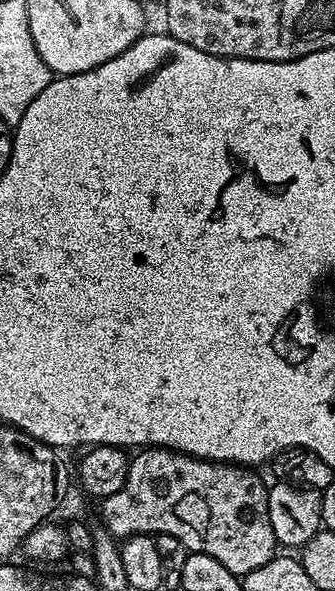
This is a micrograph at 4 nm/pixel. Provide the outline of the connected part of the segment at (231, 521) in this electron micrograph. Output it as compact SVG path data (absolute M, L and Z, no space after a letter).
M145 447L140 450L138 457L134 456L129 463L127 471L127 483L123 483L123 487L119 487L119 491L115 491L115 495L104 498L100 502L101 505L101 522L100 524L108 531L111 536L124 539L126 537L134 537L140 533L156 535L175 535L175 539L179 539L179 543L183 543L189 548L190 553L206 553L211 555L211 559L219 559L219 563L223 563L223 567L227 567L227 571L238 575L244 575L255 571L255 567L263 567L263 563L267 563L278 552L279 546L275 539L275 531L271 531L271 515L267 511L267 499L269 491L266 482L261 482L260 472L254 471L252 468L243 465L231 465L224 461L201 461L197 457L188 457L185 453L179 453L175 449L158 449L156 447Z

